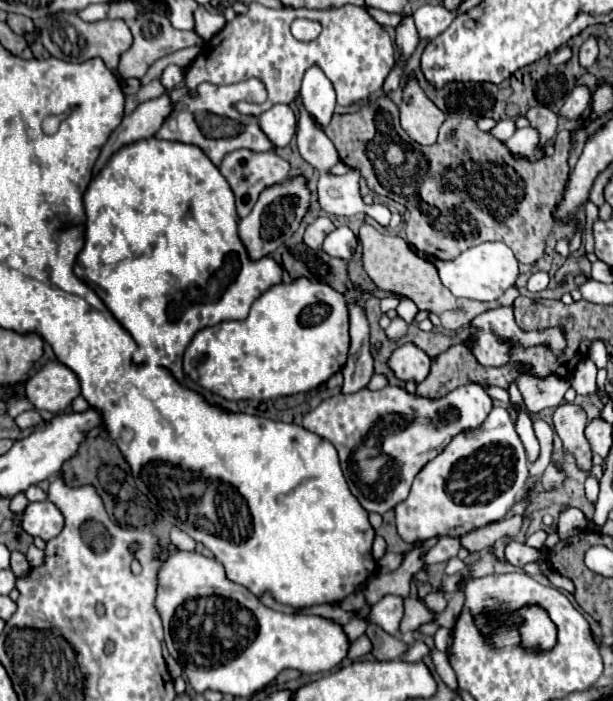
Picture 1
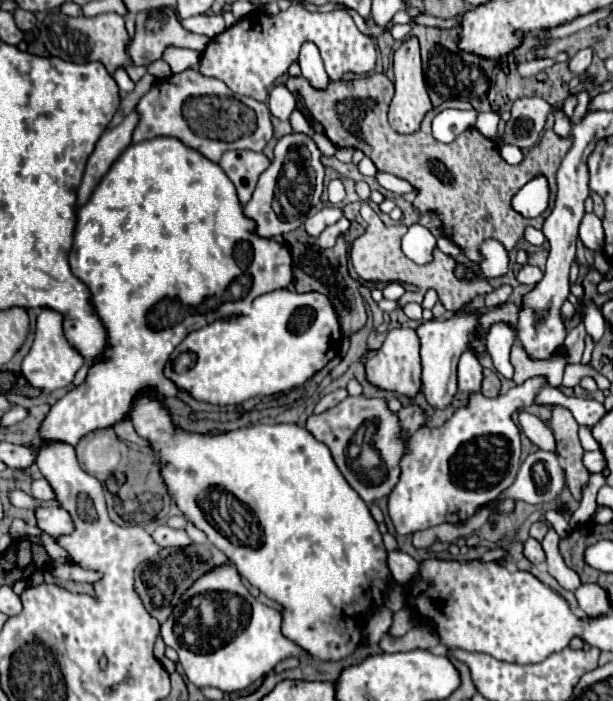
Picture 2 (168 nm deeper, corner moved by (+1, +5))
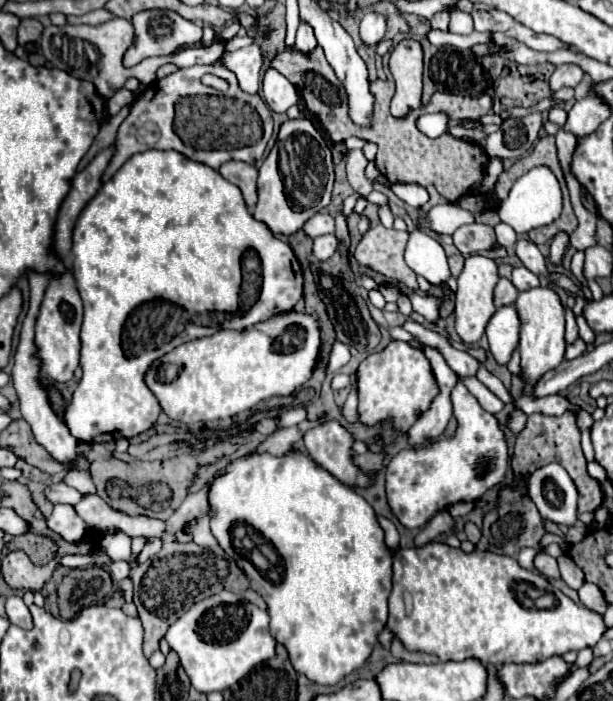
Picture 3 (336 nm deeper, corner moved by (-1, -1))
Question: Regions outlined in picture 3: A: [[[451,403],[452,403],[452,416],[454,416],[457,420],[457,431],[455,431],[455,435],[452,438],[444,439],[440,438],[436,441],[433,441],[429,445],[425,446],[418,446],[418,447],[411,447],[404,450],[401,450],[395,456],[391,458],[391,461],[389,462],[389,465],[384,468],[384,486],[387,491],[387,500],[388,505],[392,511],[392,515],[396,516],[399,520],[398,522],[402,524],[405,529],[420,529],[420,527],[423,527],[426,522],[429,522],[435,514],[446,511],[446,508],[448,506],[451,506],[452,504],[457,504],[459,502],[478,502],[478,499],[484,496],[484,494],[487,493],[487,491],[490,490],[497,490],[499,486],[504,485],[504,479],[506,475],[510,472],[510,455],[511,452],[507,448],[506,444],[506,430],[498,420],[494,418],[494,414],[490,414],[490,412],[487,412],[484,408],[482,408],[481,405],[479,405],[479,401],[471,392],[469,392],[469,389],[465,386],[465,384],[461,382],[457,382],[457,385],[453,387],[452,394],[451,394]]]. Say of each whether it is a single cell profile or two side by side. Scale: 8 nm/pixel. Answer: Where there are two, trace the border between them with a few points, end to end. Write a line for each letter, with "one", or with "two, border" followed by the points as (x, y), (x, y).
A: one

